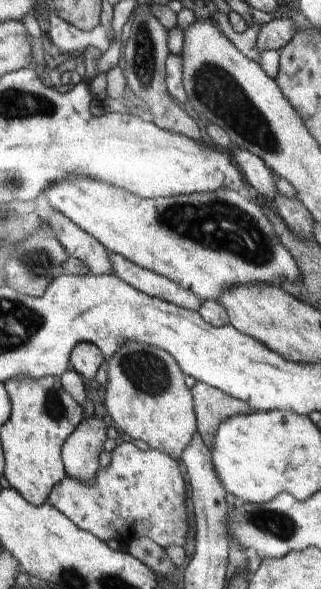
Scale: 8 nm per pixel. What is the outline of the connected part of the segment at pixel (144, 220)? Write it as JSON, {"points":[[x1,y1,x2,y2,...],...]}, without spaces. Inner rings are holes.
{"points":[[73,178,67,182,61,184,54,184,43,191,46,197,49,199,49,204,63,213,68,219,71,219,76,225,80,226,86,233,89,233,92,237,95,237,106,249,112,253,120,254,128,261,143,267,144,269,153,271,160,274,162,277,167,277,170,281,173,281,176,285,194,292,202,301,212,300,217,301,220,299,222,292,233,288,234,286,249,286,256,284,274,285,279,284,282,279,289,282,297,282,301,278,301,273,294,258,291,257,290,252,282,245,279,237,276,235,274,228,263,209,258,207,251,199,247,197,244,192,237,192,229,189,219,189,215,192,206,192,203,194,192,194,185,196,174,196,169,198,158,198,145,200,129,191,116,186,98,181,92,178]]}

